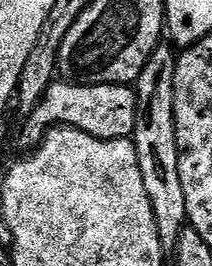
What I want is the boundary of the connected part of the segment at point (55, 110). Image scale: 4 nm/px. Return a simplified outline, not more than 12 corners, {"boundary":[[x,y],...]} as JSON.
{"boundary":[[57,80],[22,126],[26,148],[54,126],[130,138],[130,86]]}

